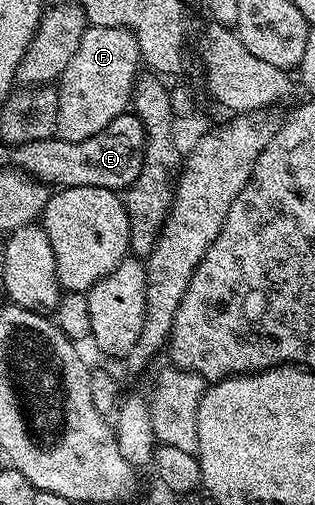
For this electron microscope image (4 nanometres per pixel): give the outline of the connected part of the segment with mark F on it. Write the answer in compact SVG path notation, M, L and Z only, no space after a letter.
M89 26L78 44L78 52L74 52L58 79L56 134L71 142L86 140L125 113L138 77L136 65L139 67L141 62L138 40L130 30L123 26Z

